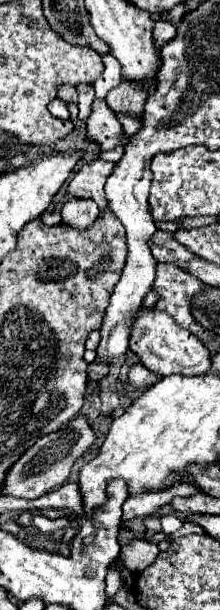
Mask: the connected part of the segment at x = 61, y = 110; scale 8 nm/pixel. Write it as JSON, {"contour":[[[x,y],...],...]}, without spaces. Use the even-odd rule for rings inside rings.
{"contour":[[[55,98],[55,100],[51,100],[49,102],[49,112],[53,114],[53,116],[57,116],[57,118],[69,119],[69,110],[67,110],[67,106],[65,106],[65,102],[63,100],[59,100],[59,98]]]}

